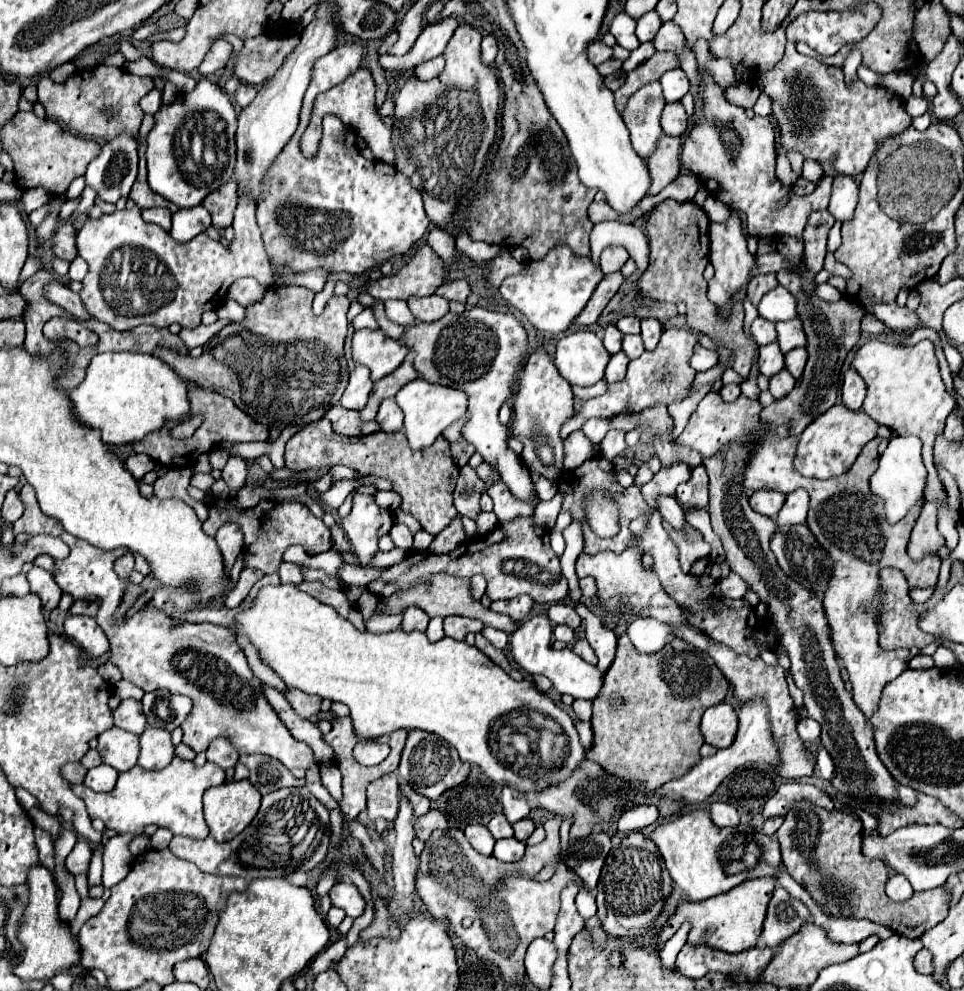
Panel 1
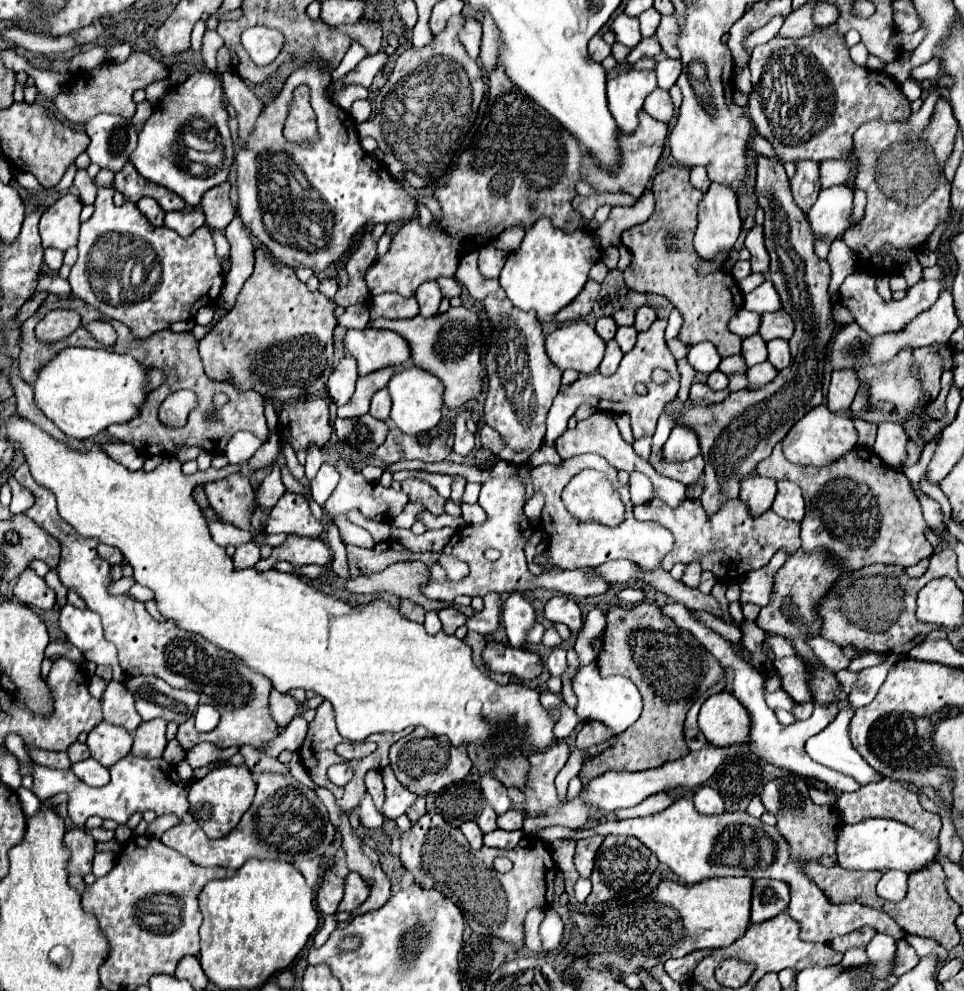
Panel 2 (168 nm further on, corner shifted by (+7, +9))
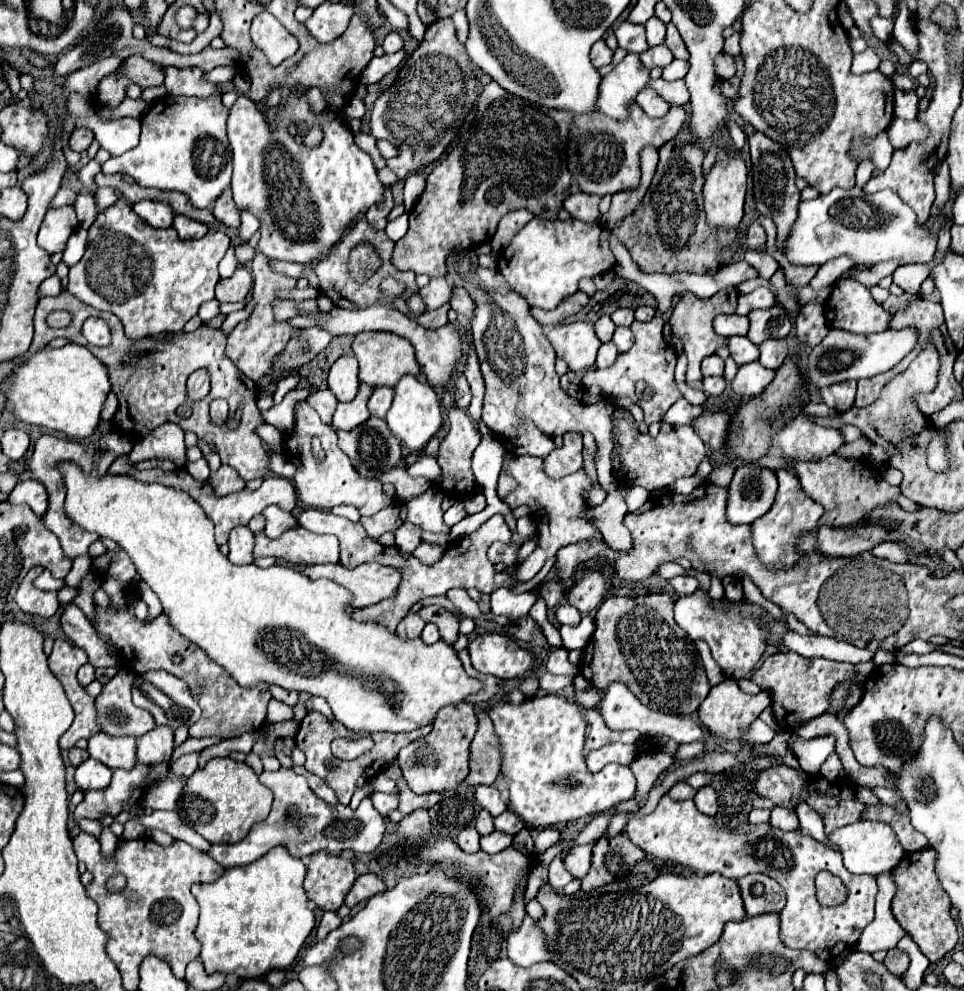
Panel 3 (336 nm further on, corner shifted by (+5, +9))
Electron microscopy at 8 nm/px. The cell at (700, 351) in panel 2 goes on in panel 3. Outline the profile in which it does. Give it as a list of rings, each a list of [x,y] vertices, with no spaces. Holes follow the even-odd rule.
[[[708,355],[706,361],[702,361],[702,373],[706,375],[722,375],[724,373],[724,361],[718,355]]]

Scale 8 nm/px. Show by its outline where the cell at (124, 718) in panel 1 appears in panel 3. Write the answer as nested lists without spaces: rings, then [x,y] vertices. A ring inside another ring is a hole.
[[[120,669],[112,681],[108,681],[102,693],[96,697],[98,723],[108,735],[132,735],[140,737],[156,727],[152,715],[144,709],[134,707],[130,699],[130,687],[134,673]],[[108,727],[128,727],[126,729],[108,729]]]

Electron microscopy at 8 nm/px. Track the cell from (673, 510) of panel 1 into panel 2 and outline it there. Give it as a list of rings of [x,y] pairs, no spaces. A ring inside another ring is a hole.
[[[632,473],[630,475],[630,501],[632,505],[642,505],[646,501],[654,499],[654,489],[652,489],[652,483],[646,475],[642,473]]]

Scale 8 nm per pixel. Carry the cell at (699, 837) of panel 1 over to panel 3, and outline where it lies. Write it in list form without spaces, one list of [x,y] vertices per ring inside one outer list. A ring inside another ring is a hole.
[[[664,795],[650,815],[628,821],[626,835],[634,845],[644,849],[648,857],[690,867],[698,875],[718,871],[724,877],[740,879],[748,873],[766,873],[776,879],[784,887],[788,899],[780,913],[780,921],[782,941],[790,949],[810,949],[818,953],[818,957],[832,961],[846,949],[854,947],[864,927],[874,921],[876,879],[872,875],[850,875],[842,863],[840,851],[830,849],[802,831],[780,831],[770,823],[744,823],[734,831],[728,831],[714,817],[700,813],[692,799],[670,801],[670,797]],[[822,869],[838,876],[846,885],[848,896],[842,905],[824,907],[818,903],[814,877]]]

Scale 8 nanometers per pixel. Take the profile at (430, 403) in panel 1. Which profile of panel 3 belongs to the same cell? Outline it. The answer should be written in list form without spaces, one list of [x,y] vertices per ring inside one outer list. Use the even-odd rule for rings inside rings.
[[[404,375],[398,385],[394,387],[394,401],[392,407],[386,415],[386,423],[390,427],[390,431],[394,433],[394,437],[398,437],[400,441],[406,443],[406,447],[410,451],[420,451],[424,449],[424,445],[438,433],[438,429],[442,427],[442,409],[440,409],[440,399],[436,395],[436,391],[420,377],[414,375]]]

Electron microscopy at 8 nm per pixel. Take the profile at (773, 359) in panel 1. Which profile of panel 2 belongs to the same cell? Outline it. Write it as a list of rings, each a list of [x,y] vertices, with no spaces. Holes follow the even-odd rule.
[[[760,335],[744,337],[742,339],[742,351],[740,351],[740,355],[744,357],[744,363],[748,367],[766,361],[766,341]]]

